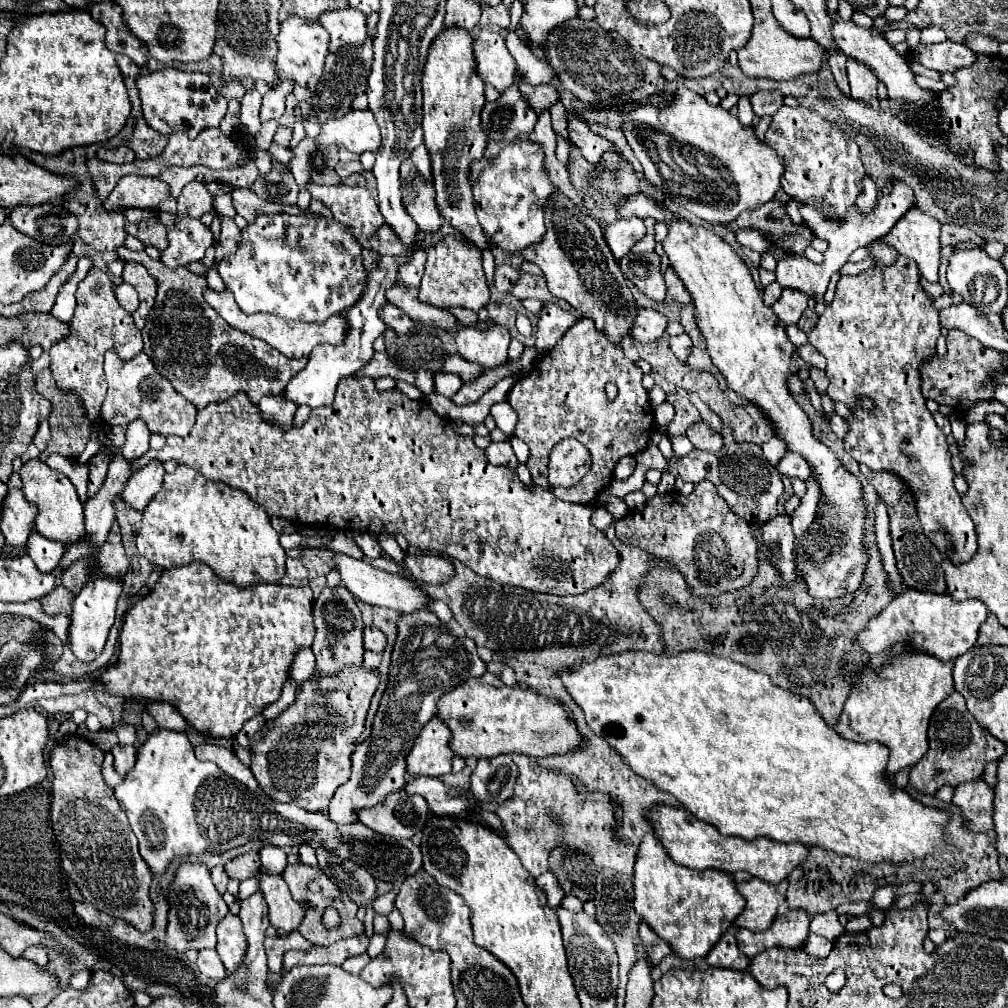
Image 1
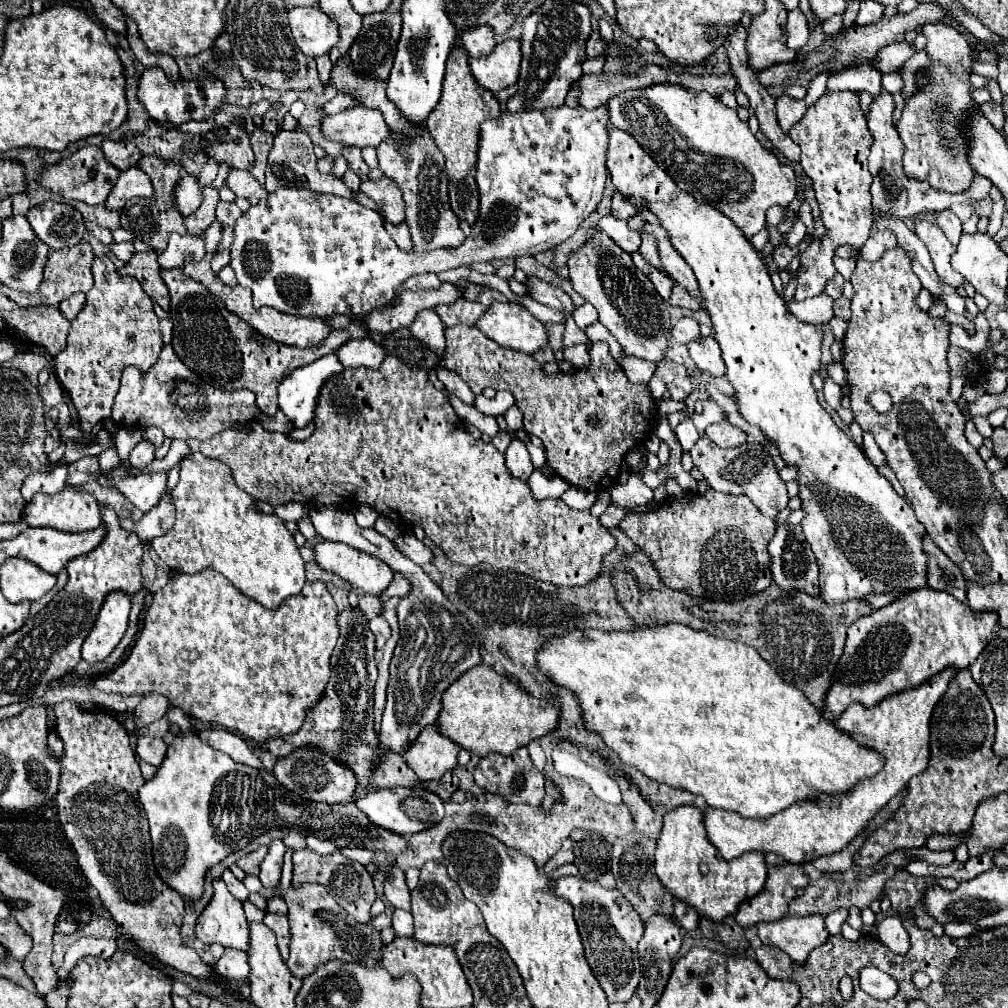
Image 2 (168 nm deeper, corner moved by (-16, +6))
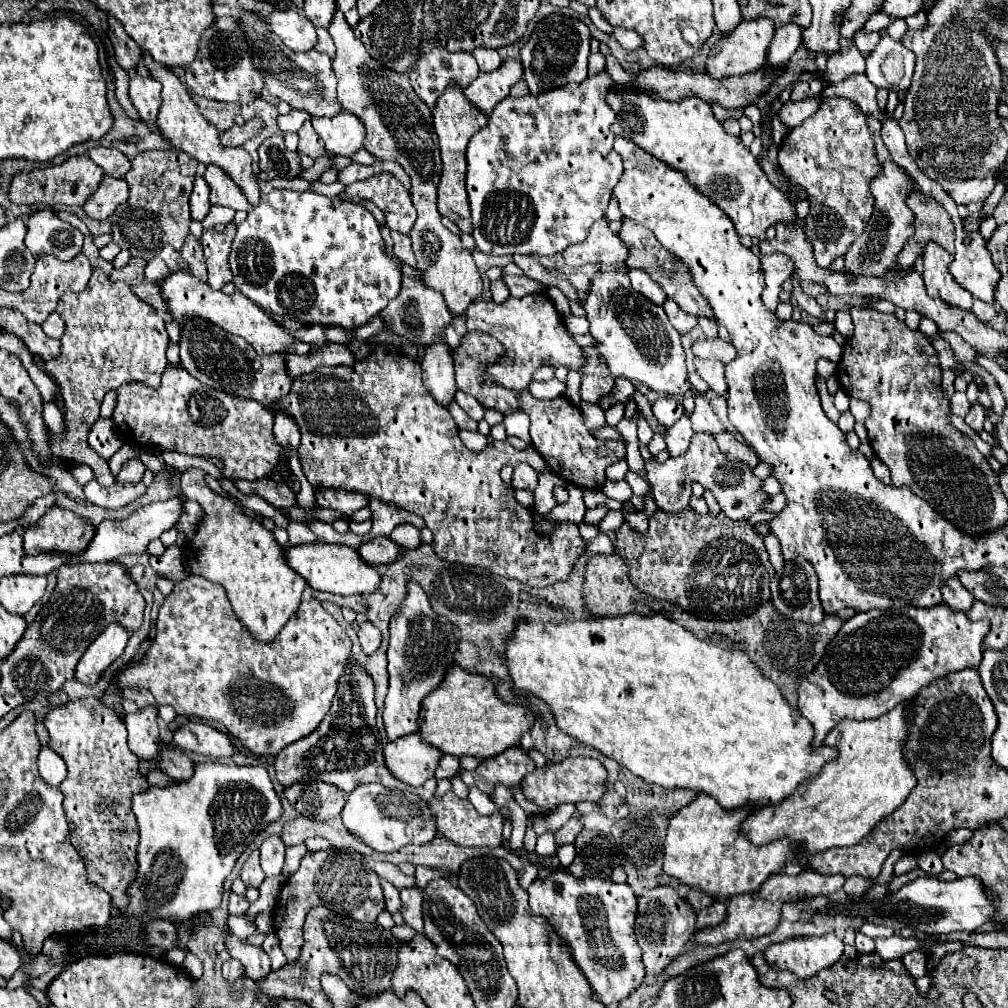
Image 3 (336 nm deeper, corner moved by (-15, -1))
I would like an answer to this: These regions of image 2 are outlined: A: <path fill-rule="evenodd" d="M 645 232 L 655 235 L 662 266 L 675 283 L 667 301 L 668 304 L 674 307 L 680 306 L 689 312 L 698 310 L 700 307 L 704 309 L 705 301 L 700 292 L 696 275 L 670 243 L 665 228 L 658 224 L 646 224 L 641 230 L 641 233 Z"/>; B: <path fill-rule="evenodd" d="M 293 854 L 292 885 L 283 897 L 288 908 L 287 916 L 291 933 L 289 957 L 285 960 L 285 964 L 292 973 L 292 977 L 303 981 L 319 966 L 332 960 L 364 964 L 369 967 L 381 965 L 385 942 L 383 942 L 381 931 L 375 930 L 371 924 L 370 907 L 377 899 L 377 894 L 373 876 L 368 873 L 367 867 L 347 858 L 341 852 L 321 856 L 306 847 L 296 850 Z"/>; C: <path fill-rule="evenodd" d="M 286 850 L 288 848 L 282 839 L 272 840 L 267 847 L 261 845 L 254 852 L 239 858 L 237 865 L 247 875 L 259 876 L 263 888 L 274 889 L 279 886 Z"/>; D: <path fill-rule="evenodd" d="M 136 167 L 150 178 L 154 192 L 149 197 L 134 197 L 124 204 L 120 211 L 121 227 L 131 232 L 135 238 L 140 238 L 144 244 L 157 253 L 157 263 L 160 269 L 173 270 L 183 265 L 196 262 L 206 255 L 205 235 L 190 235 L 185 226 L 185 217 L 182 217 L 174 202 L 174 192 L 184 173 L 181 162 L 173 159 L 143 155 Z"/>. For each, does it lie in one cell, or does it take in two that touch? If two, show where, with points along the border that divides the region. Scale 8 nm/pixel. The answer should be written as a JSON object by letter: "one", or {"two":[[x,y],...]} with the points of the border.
{"A":{"two":[[675,283],[679,283],[701,306]]},"B":{"two":[[291,887],[305,882],[320,883],[325,887],[329,895],[357,921],[370,923]]},"C":{"two":[[267,847],[265,856],[259,864],[258,875]]},"D":{"two":[[186,234],[181,235],[173,232],[168,237],[165,248],[157,253]]}}

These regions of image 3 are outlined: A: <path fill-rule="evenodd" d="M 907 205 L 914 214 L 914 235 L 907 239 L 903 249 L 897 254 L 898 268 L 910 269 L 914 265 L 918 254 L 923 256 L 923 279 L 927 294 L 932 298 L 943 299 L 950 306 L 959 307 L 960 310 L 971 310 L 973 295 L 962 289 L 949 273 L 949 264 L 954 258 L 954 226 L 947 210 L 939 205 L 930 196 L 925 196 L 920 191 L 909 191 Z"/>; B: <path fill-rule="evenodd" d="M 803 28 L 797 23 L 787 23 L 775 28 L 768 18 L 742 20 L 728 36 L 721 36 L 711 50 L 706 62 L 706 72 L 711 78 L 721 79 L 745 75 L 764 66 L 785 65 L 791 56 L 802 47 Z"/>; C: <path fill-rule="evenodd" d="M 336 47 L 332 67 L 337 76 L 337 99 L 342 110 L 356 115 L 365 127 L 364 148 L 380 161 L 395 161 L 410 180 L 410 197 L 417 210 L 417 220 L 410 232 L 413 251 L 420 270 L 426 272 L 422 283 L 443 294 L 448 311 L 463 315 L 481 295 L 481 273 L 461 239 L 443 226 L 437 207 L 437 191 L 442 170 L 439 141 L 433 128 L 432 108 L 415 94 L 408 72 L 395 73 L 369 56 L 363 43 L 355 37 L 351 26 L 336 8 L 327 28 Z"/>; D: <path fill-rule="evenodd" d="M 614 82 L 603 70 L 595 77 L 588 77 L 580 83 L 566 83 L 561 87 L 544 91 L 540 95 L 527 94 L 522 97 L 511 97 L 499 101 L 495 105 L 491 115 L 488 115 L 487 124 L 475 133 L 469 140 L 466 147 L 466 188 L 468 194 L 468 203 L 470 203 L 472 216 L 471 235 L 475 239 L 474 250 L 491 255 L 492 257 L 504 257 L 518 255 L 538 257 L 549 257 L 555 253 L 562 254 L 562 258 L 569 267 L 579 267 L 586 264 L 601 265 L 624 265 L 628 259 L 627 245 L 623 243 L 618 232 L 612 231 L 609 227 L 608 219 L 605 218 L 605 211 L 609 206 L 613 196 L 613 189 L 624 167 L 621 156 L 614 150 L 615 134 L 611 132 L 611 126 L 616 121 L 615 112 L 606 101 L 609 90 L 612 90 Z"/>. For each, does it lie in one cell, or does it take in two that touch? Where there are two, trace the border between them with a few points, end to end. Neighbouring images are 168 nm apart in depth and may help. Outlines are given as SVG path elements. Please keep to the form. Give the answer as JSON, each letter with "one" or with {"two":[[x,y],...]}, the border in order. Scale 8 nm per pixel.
{"A":{"two":[[921,252],[923,246],[928,241],[933,241],[953,254]]},"B":{"two":[[776,28],[766,52],[767,64]]},"C":"one","D":{"two":[[604,216],[599,218],[589,228],[582,240],[569,245],[561,253]]}}

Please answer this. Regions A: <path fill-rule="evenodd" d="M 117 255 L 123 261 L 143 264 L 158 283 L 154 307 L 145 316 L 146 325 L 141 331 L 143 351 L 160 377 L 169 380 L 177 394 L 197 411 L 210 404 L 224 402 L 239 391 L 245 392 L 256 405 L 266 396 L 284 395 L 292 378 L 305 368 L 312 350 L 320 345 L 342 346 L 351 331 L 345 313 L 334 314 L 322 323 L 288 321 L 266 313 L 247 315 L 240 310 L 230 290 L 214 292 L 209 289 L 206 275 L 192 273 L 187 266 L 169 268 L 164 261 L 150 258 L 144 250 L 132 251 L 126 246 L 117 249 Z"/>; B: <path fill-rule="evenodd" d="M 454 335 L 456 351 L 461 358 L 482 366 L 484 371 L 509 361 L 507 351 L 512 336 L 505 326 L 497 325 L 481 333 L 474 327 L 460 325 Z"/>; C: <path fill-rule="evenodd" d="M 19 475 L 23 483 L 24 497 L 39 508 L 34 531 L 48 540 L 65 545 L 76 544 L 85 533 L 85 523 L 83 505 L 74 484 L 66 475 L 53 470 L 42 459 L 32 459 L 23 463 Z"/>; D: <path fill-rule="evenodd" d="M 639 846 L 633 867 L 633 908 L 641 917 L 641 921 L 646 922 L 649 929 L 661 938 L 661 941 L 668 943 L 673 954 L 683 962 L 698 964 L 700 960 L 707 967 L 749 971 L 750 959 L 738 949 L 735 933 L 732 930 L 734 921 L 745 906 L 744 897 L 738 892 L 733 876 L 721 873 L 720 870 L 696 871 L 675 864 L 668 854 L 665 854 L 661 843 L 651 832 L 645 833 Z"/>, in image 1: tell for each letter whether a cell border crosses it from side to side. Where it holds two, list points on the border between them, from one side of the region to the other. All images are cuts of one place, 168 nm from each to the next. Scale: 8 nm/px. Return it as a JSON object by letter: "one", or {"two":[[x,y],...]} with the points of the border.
{"A":{"two":[[208,288],[205,293],[206,300],[228,324],[263,339],[287,357],[307,358]]},"B":"one","C":"one","D":{"two":[[731,930],[729,929],[719,939],[702,960]]}}

